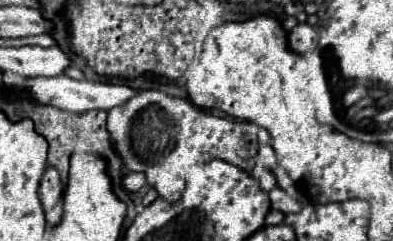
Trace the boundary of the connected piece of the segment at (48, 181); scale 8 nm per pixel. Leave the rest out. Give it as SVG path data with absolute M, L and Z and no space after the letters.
M48 167L44 171L42 183L40 183L40 199L42 199L44 211L50 211L62 199L62 181L54 167Z

